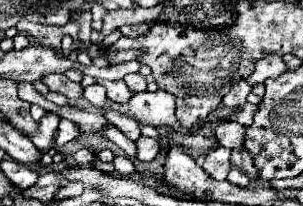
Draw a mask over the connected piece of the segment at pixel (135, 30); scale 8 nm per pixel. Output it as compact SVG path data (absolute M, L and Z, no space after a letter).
M137 24L137 25L126 25L118 30L122 33L123 36L129 38L136 38L142 34L146 34L149 31L150 27L147 24Z

